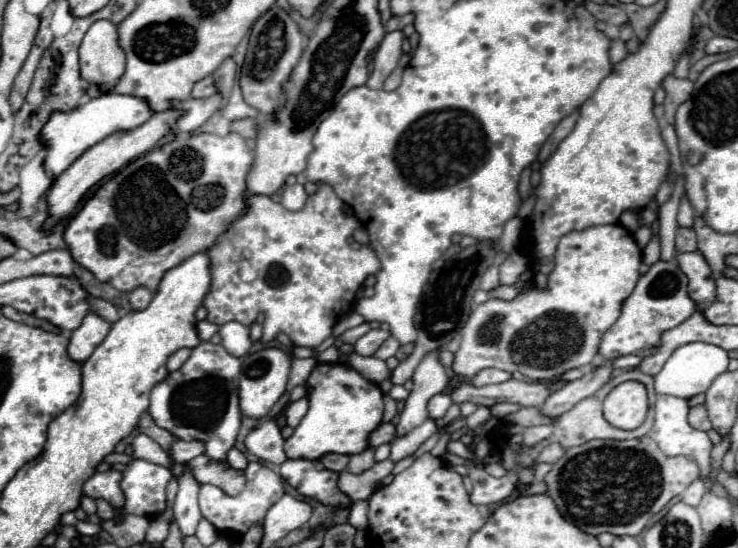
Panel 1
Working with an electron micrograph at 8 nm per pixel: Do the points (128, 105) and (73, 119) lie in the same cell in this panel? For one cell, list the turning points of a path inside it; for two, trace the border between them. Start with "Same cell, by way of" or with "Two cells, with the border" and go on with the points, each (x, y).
Same cell, by way of (100, 116)

